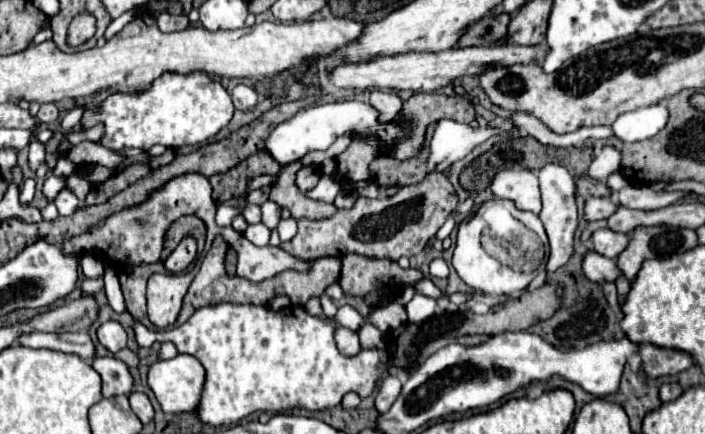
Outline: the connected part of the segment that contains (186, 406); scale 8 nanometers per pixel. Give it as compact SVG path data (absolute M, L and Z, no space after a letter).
M178 354L170 360L156 360L148 368L148 386L168 414L194 412L200 402L204 368L194 356Z

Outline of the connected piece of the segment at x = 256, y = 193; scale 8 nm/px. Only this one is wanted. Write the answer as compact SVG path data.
M272 185L264 186L260 189L251 191L247 197L247 204L262 205L269 198L269 193L271 191Z

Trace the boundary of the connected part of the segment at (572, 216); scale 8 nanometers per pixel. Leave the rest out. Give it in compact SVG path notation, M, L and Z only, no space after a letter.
M546 164L544 168L540 168L536 172L536 176L540 180L540 192L542 192L542 210L540 210L538 218L542 220L544 230L548 234L548 242L550 242L550 256L548 256L546 270L556 272L560 266L564 266L570 260L570 256L574 252L572 242L574 242L576 218L578 218L574 176L570 176L570 172L562 164Z

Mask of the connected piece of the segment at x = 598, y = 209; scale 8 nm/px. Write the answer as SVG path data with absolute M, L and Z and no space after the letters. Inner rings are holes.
M588 198L584 202L582 216L586 222L594 222L608 218L612 212L616 212L616 202L612 202L610 198Z

